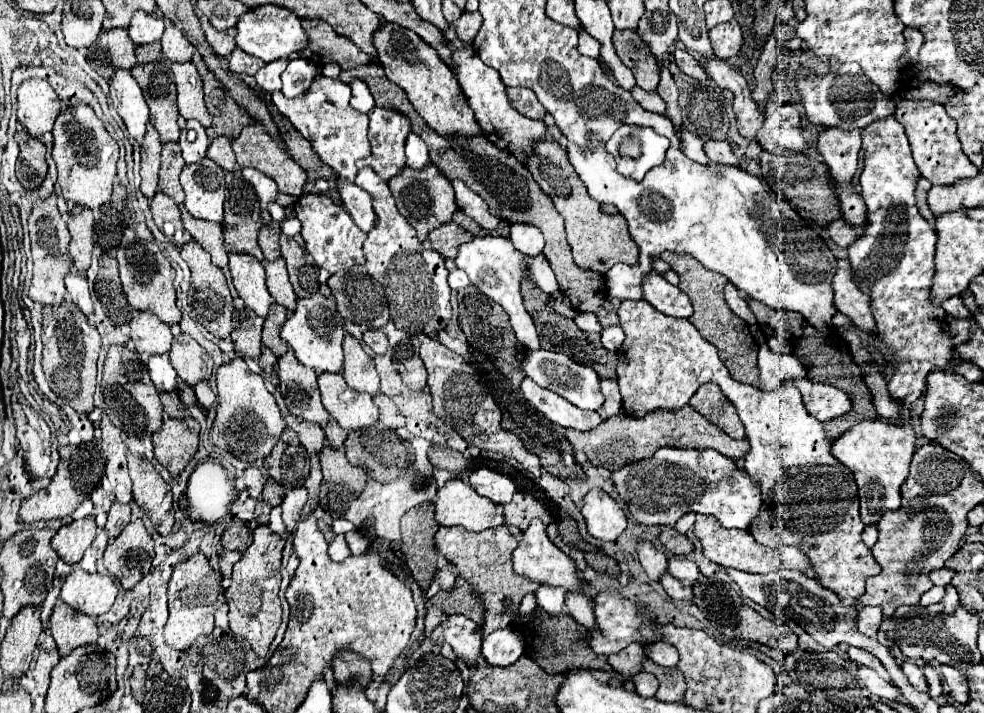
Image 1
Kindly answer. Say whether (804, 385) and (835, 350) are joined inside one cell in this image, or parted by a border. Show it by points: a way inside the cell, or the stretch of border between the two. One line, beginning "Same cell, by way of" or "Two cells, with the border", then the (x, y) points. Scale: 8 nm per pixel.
Two cells, with the border (807, 377), (815, 383), (835, 386), (850, 397), (851, 410), (849, 412), (823, 423)

